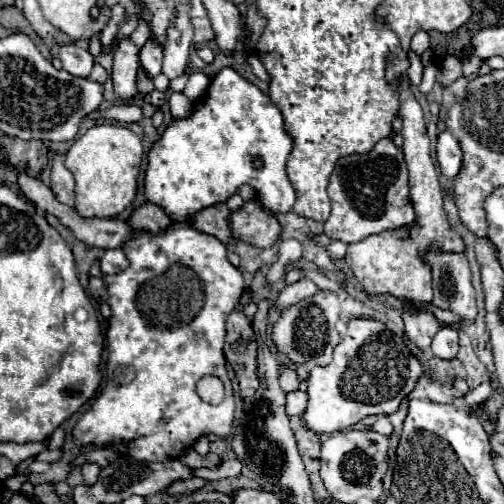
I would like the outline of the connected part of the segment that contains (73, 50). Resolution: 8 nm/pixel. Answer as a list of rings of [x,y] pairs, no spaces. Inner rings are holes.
[[[65,44],[59,50],[59,58],[63,62],[63,70],[67,70],[73,76],[87,78],[93,68],[93,56],[87,48],[81,48],[77,44]]]

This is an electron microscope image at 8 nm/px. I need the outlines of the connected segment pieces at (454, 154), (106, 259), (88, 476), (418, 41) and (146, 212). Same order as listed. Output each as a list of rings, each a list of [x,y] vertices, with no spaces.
[[[443,130],[437,136],[437,146],[435,146],[435,154],[437,154],[437,164],[443,172],[443,176],[447,178],[455,178],[459,168],[461,168],[461,160],[463,160],[463,152],[459,148],[459,142],[451,136],[451,132]]]
[[[119,248],[105,250],[105,256],[101,258],[101,272],[103,274],[117,274],[127,266],[129,266],[129,260],[123,250],[119,250]]]
[[[85,462],[85,464],[81,466],[81,472],[83,472],[83,478],[85,478],[85,482],[87,482],[87,484],[93,484],[93,482],[97,480],[97,476],[99,476],[101,468],[99,468],[99,464]]]
[[[419,30],[419,32],[411,38],[411,50],[421,56],[427,48],[429,48],[429,36],[427,36],[425,30]]]
[[[147,202],[131,214],[129,224],[135,230],[149,230],[153,234],[159,234],[159,232],[163,232],[171,226],[171,218],[167,216],[167,212],[163,208],[159,208],[157,204]]]

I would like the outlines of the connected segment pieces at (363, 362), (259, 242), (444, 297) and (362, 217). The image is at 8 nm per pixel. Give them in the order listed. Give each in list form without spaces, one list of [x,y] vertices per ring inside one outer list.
[[[351,320],[347,336],[335,346],[333,362],[325,368],[313,368],[307,380],[309,400],[301,420],[315,434],[331,434],[357,424],[369,414],[391,414],[415,388],[421,372],[419,360],[409,352],[403,338],[393,336],[381,322]]]
[[[257,196],[247,200],[239,210],[231,212],[229,228],[237,240],[243,240],[255,248],[271,248],[281,240],[279,220],[259,202]]]
[[[429,250],[425,260],[433,268],[433,304],[437,308],[451,310],[461,322],[473,322],[477,306],[465,254],[441,254]]]
[[[389,136],[381,138],[367,154],[349,154],[339,158],[329,178],[327,192],[331,198],[331,214],[325,220],[325,234],[331,240],[351,244],[383,230],[407,226],[415,220],[413,204],[409,200],[403,152],[393,144]]]

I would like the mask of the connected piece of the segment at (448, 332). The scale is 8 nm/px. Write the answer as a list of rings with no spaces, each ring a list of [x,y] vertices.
[[[443,326],[435,338],[433,338],[433,344],[431,344],[431,352],[437,356],[437,358],[443,358],[443,360],[453,360],[459,352],[459,336],[457,336],[457,330],[451,328],[451,326]]]

